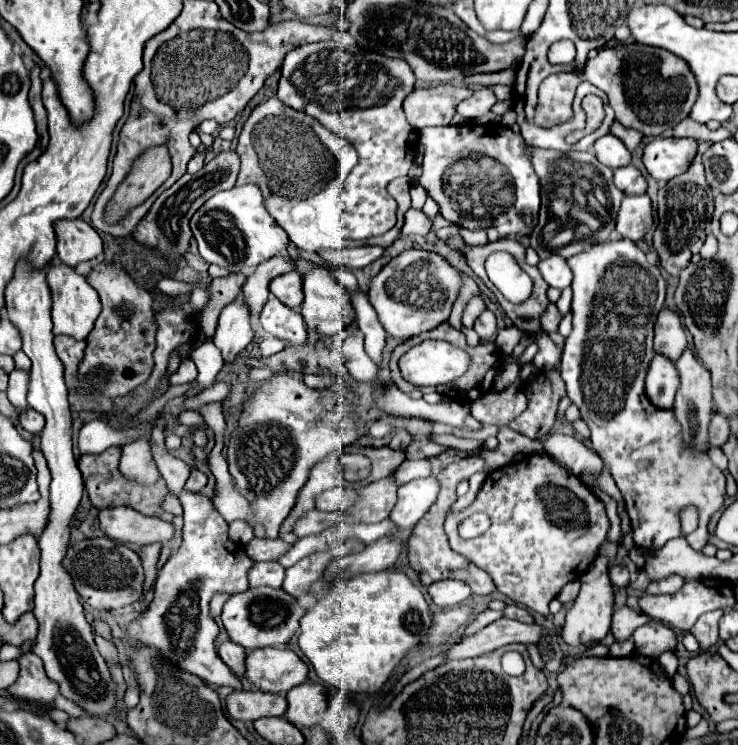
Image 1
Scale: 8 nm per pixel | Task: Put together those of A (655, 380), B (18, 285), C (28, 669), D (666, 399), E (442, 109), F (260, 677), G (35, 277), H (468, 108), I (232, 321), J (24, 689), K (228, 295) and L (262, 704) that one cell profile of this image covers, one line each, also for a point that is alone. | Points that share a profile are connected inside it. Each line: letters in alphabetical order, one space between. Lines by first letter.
A D
B G
C J
E
F
H
I
K
L

